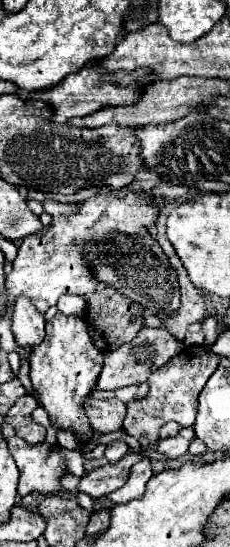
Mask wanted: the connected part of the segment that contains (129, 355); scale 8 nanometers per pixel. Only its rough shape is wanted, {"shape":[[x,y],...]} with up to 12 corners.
{"shape":[[144,327],[106,353],[98,389],[144,383],[184,343]]}

